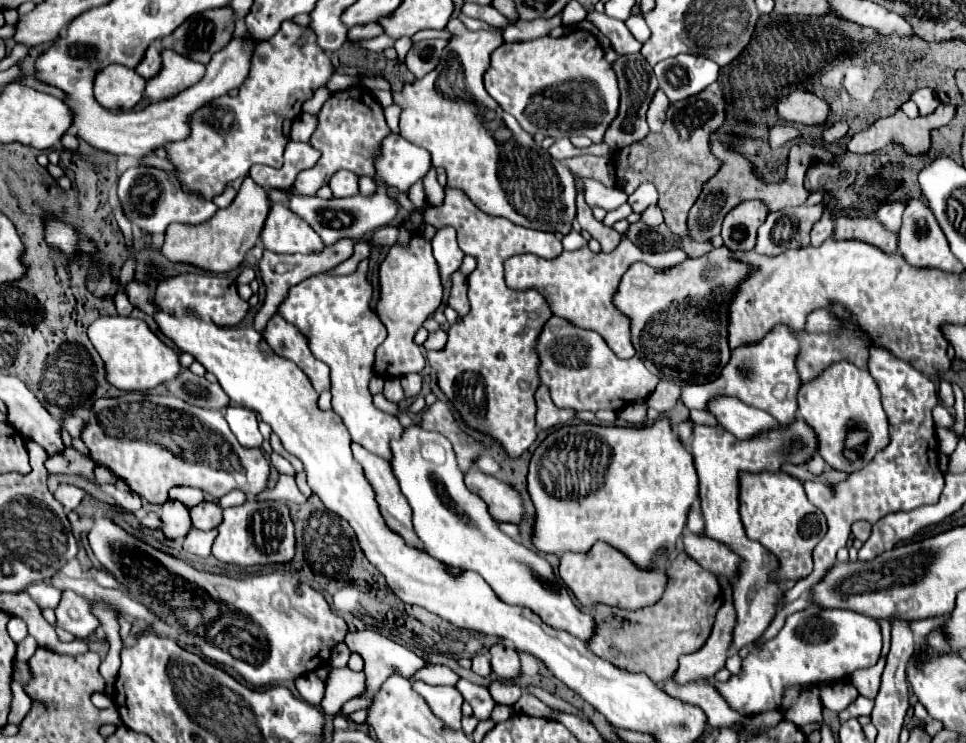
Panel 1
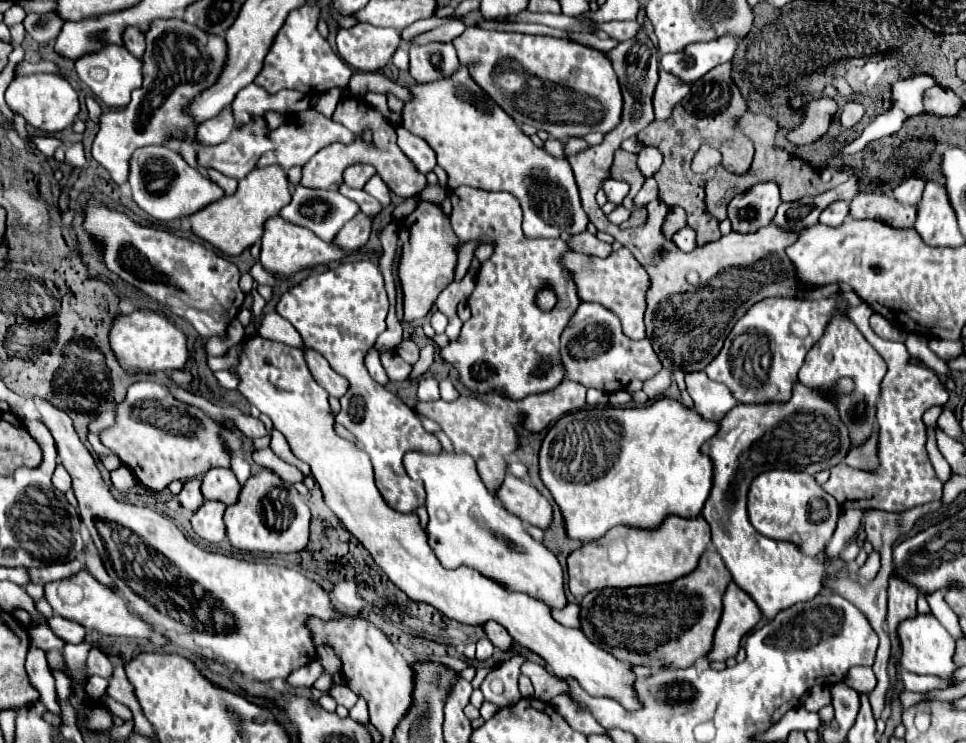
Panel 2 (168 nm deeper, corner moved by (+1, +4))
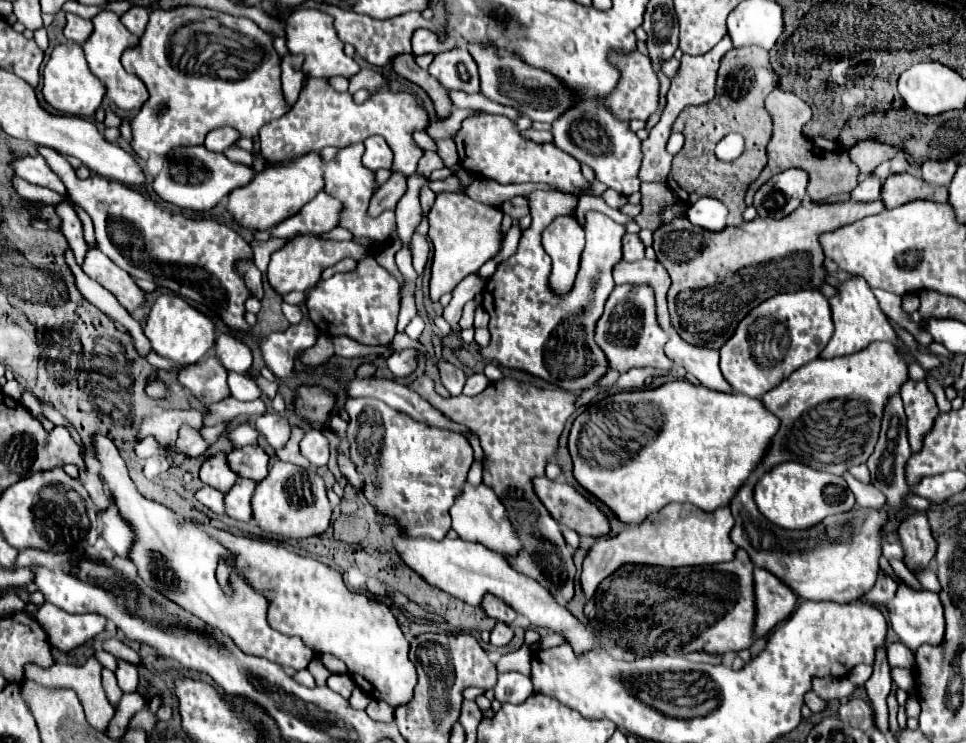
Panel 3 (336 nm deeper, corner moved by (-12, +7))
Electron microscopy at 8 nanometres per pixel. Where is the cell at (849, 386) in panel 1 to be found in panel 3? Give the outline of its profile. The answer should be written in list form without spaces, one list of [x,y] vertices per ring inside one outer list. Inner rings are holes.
[[[851,276],[849,280],[841,282],[837,286],[837,296],[829,298],[831,314],[835,322],[835,334],[831,342],[825,346],[821,358],[835,358],[843,354],[855,354],[863,348],[867,348],[875,340],[889,340],[895,342],[895,330],[889,324],[887,316],[879,308],[879,302],[873,294],[873,290],[867,286],[867,282],[861,276]]]

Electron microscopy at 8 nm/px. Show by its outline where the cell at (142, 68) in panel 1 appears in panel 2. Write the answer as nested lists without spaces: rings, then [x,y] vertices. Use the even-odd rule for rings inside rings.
[[[126,29],[126,33],[124,33],[124,47],[136,59],[142,59],[144,51],[146,51],[146,37],[138,29]]]

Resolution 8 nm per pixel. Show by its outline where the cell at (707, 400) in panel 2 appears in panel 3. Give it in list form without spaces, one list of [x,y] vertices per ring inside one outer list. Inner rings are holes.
[[[671,330],[665,344],[665,354],[687,372],[691,372],[703,386],[719,392],[731,392],[727,380],[719,370],[719,352],[705,346],[695,346],[685,342],[675,330]]]

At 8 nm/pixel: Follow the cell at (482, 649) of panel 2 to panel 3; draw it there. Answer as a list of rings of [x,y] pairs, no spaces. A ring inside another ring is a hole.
[[[497,622],[495,628],[491,630],[491,644],[495,646],[505,646],[513,638],[513,628],[505,622]]]

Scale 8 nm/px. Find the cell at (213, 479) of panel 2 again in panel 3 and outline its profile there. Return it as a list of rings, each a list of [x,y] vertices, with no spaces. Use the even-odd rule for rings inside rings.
[[[257,444],[233,448],[227,458],[231,460],[231,468],[241,478],[255,478],[259,482],[259,480],[263,480],[267,476],[269,454]]]

